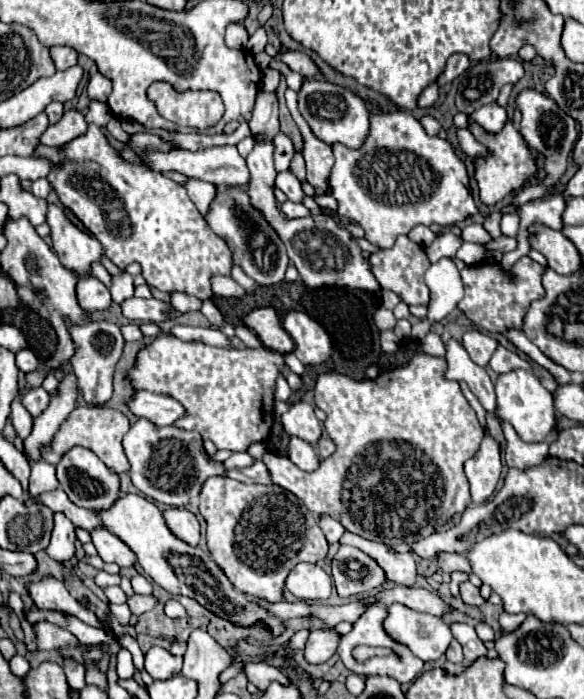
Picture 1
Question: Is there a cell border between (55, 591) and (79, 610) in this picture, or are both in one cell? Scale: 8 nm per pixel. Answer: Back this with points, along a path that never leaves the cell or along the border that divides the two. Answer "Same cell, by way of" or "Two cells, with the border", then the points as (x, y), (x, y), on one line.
Same cell, by way of (67, 601)

